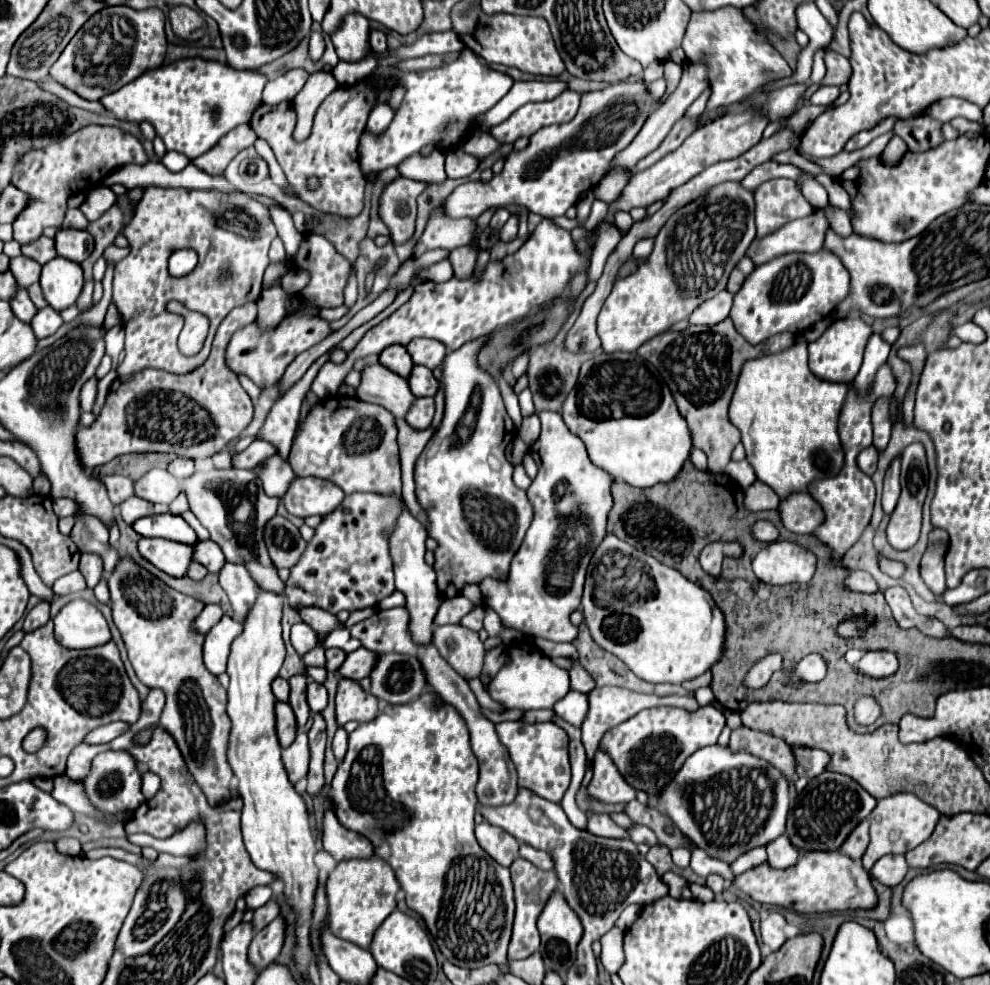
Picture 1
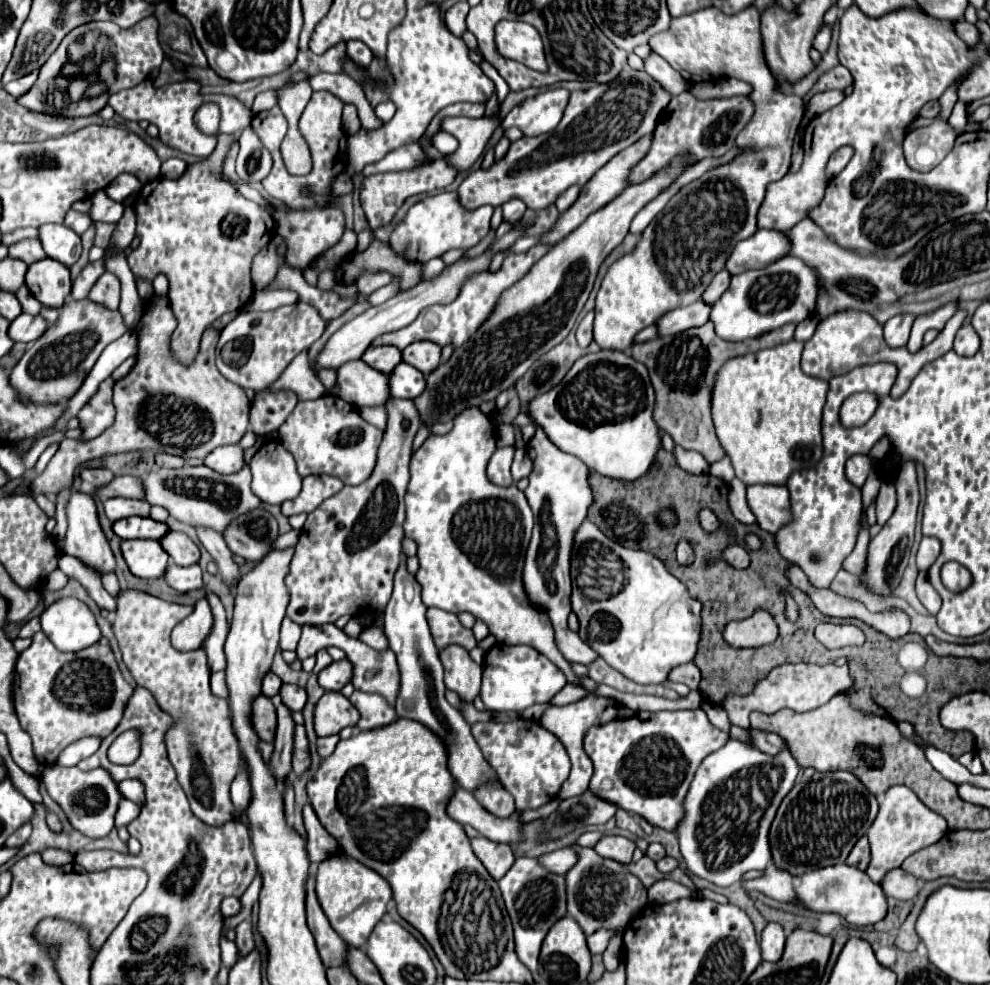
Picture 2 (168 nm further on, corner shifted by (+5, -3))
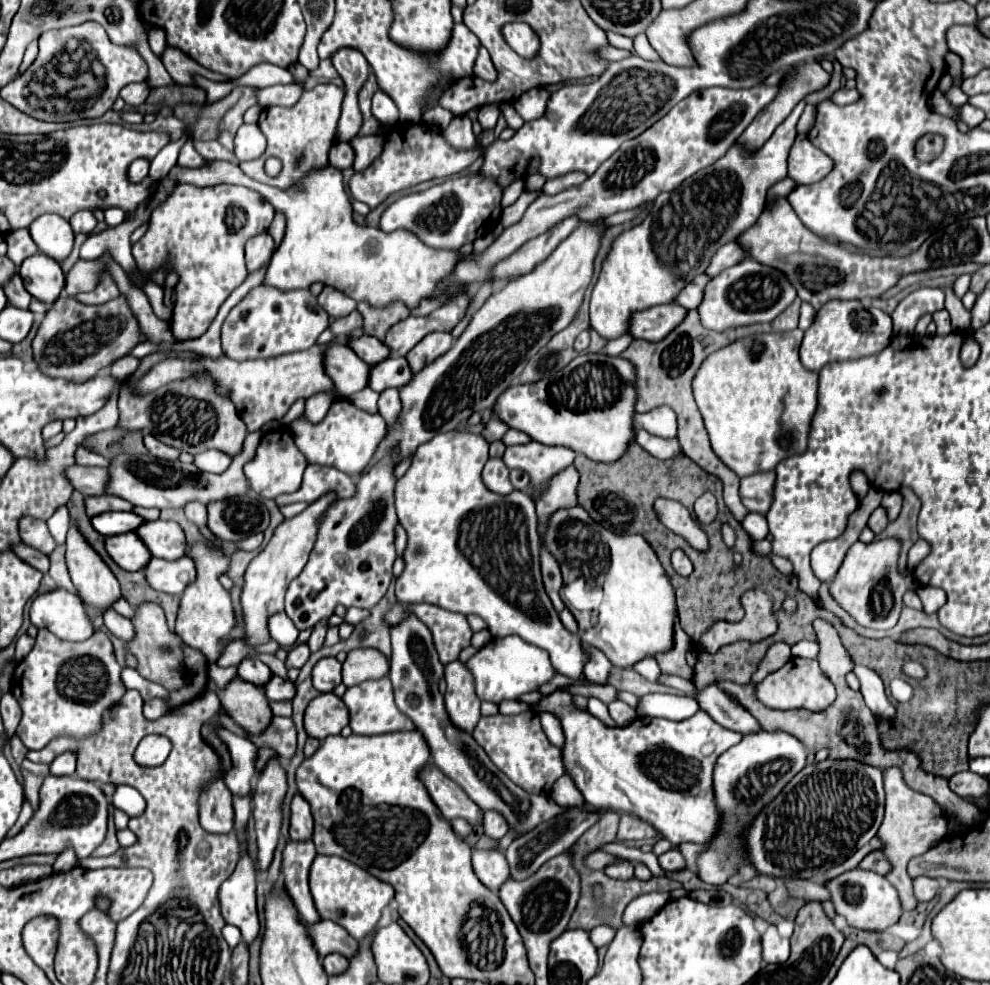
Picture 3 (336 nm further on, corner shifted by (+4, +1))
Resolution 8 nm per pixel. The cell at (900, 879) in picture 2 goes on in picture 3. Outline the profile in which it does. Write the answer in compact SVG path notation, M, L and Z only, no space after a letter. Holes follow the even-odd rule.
M917 877L913 881L915 885L915 895L919 901L931 901L937 893L939 893L939 883L937 879L929 879L929 877Z

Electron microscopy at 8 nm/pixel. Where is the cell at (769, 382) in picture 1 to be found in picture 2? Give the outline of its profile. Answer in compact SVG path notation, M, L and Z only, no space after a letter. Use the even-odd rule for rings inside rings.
M792 339L772 349L734 357L718 373L712 391L712 419L722 447L732 459L736 477L746 485L786 485L794 471L812 469L822 459L822 409L828 383L802 373L800 355L802 343Z

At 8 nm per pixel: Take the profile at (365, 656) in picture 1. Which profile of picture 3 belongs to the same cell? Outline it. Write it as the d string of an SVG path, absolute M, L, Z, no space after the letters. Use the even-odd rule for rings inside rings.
M323 657L311 671L313 687L319 693L329 693L341 683L341 663L335 657Z

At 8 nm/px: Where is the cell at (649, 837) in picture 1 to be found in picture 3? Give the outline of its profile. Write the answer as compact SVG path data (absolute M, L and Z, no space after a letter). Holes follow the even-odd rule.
M673 849L673 851L667 851L659 857L659 865L663 867L665 873L671 873L671 871L683 871L687 865L685 865L685 857Z

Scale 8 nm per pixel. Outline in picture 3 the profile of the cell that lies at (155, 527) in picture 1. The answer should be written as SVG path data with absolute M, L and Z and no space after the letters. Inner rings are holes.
M101 513L91 519L93 529L105 537L135 531L141 523L143 523L143 519L133 513Z

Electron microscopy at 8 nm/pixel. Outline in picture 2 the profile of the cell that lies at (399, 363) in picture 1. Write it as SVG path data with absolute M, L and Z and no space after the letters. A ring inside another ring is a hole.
M368 347L362 355L362 361L366 361L370 367L390 375L396 365L402 363L402 353L396 347Z

